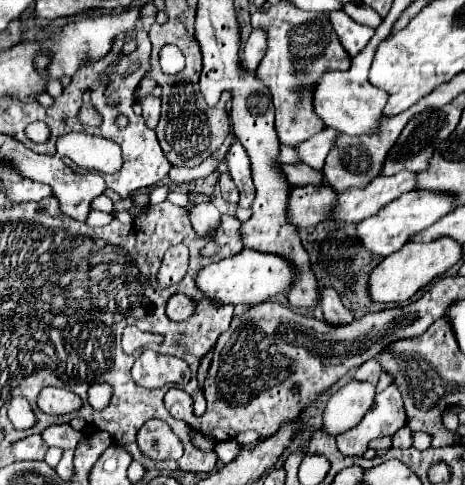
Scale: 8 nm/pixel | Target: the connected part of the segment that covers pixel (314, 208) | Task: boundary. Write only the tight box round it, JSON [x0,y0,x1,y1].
[289,186,337,226]

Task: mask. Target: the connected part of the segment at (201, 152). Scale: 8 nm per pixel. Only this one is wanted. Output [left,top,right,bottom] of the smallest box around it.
[145,20,231,168]

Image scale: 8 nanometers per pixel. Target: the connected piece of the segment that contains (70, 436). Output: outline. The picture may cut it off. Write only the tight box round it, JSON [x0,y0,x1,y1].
[41,424,85,450]

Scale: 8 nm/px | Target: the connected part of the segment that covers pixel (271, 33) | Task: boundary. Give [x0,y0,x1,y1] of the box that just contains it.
[251,4,351,148]

